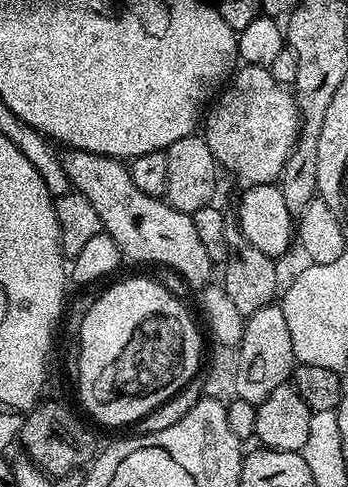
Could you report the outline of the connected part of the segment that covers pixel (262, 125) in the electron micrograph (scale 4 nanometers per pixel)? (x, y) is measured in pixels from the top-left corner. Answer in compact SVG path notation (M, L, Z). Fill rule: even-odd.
M268 66L236 68L229 84L206 110L201 133L206 137L216 162L236 173L243 183L265 185L274 182L282 174L299 138L299 108L294 92L277 83Z

